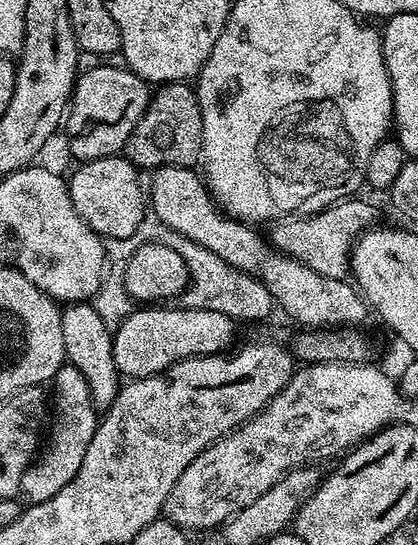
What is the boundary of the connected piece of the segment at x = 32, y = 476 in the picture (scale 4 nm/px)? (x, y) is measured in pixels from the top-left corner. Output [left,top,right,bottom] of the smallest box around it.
[19,364,98,505]

